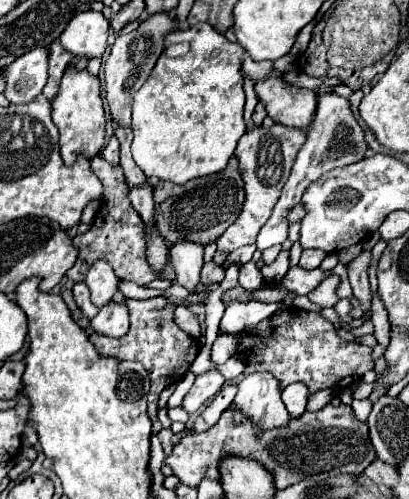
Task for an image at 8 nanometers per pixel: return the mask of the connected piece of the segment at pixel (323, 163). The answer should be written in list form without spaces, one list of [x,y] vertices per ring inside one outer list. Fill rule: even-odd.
[[[319,95],[319,105],[317,105],[317,117],[311,125],[311,129],[307,131],[307,143],[301,147],[297,161],[293,165],[291,177],[283,187],[283,193],[277,201],[277,205],[273,207],[273,213],[269,217],[269,221],[261,227],[259,235],[257,235],[257,249],[263,251],[271,245],[279,245],[287,239],[287,213],[291,207],[295,207],[301,201],[303,191],[317,181],[321,175],[329,173],[335,167],[345,167],[351,163],[357,163],[363,159],[363,145],[367,151],[367,143],[363,141],[363,131],[359,127],[359,123],[355,121],[351,109],[349,109],[349,101],[339,97],[339,95]]]

